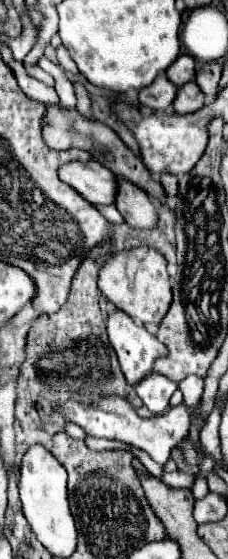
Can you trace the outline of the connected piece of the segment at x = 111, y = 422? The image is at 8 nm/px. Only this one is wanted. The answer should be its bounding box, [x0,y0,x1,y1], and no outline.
[57,395,191,465]

